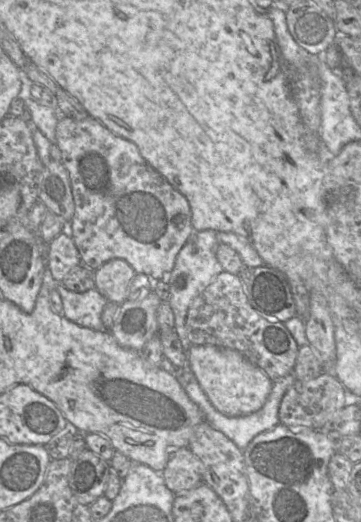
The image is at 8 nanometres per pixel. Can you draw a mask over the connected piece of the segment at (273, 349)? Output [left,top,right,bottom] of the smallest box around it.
[186,271,299,381]

